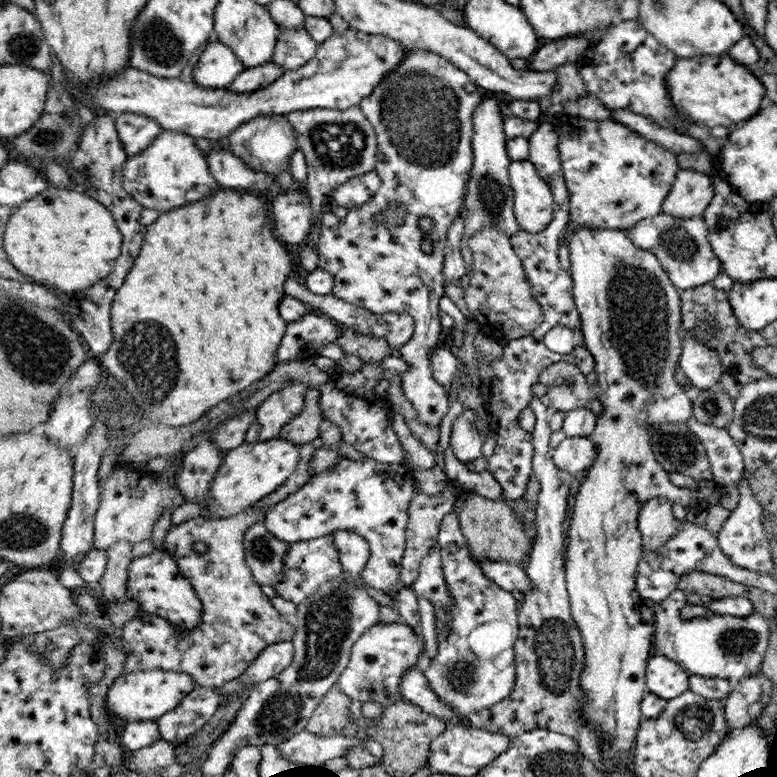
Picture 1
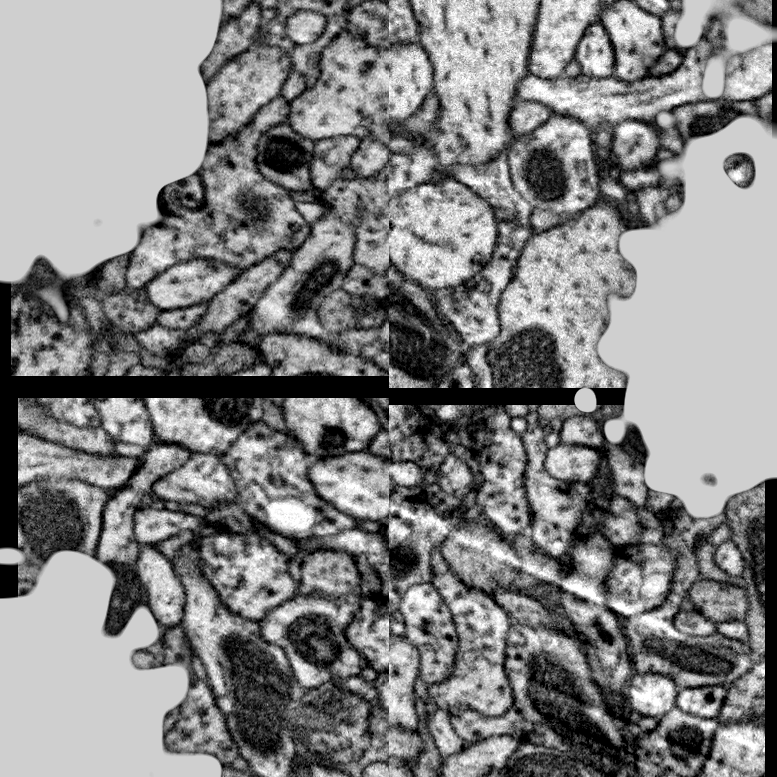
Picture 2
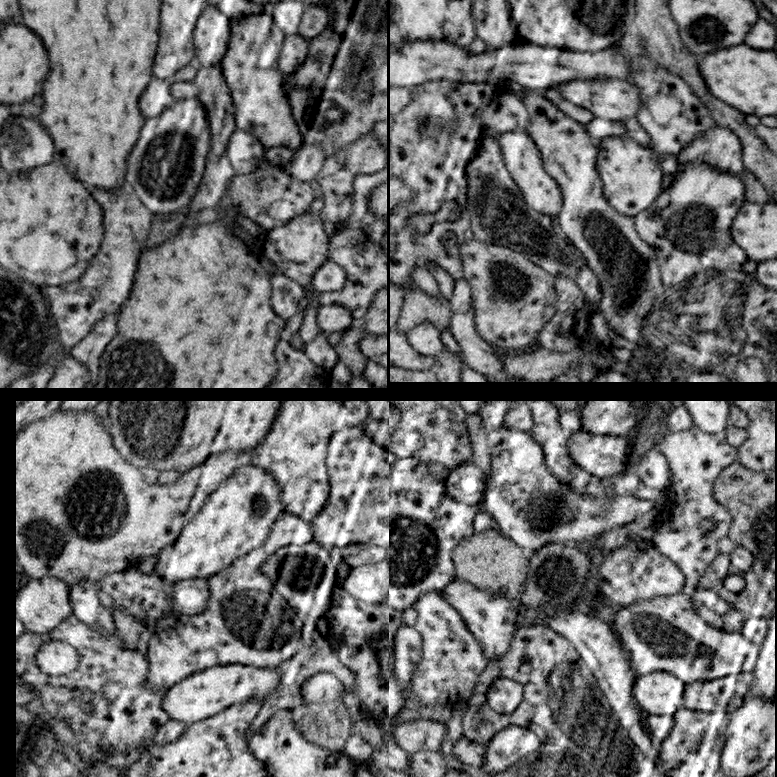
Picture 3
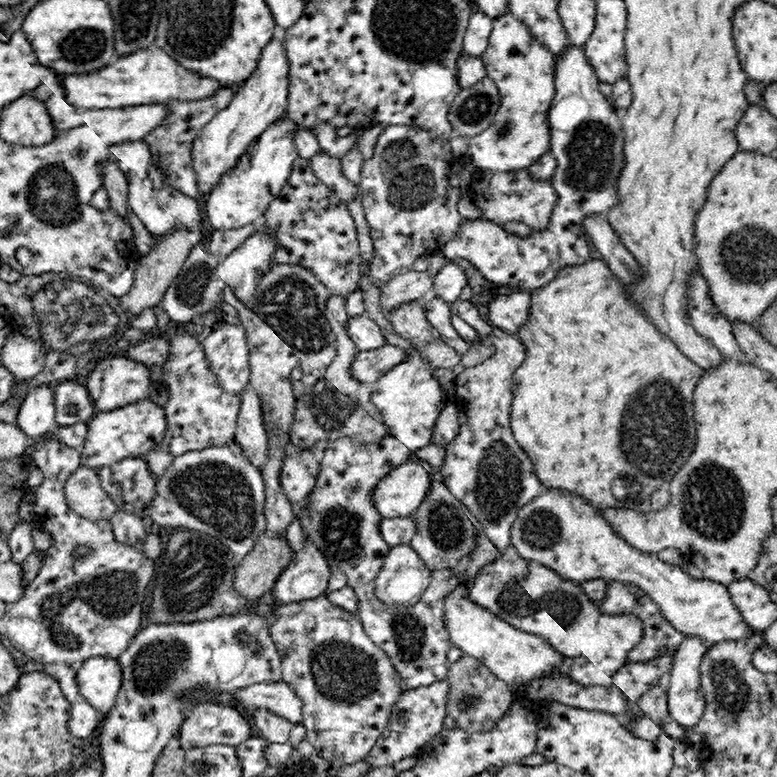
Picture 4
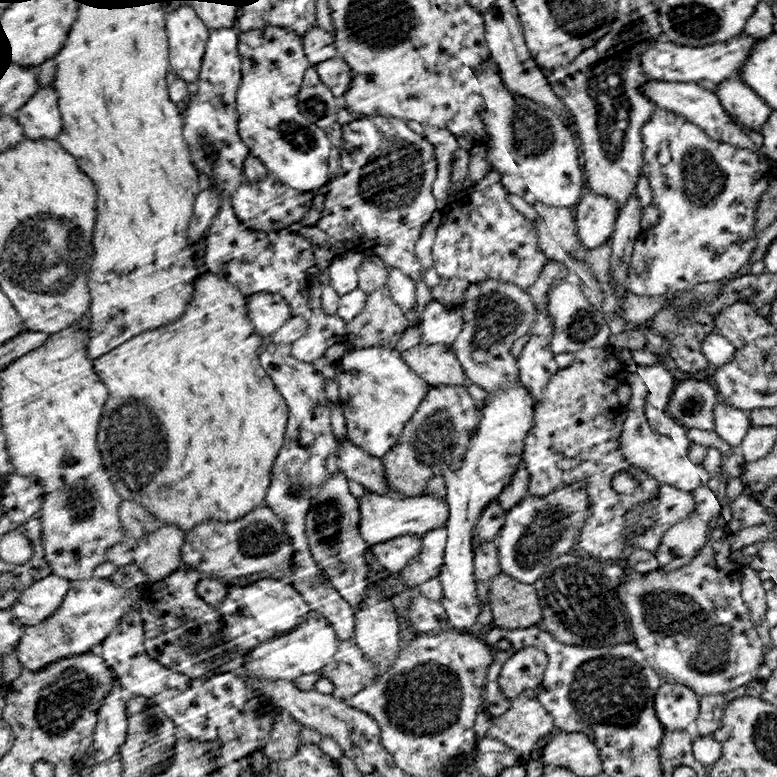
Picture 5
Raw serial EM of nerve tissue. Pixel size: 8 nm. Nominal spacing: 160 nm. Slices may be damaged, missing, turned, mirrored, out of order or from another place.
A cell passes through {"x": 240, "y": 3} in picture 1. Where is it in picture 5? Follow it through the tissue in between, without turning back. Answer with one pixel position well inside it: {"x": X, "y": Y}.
{"x": 274, "y": 60}

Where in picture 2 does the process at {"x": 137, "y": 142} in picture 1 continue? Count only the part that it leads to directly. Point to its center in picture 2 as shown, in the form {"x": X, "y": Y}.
{"x": 527, "y": 118}

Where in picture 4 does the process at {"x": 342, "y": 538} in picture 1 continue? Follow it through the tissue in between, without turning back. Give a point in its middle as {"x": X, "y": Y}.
{"x": 402, "y": 577}

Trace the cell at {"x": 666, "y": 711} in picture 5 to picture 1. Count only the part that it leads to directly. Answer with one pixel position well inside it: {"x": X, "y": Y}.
{"x": 666, "y": 678}

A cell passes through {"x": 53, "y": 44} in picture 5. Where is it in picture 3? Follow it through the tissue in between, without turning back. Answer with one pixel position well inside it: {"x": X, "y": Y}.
{"x": 12, "y": 68}

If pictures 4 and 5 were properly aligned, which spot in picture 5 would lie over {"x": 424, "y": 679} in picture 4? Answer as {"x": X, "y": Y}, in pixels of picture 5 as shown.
{"x": 348, "y": 702}

